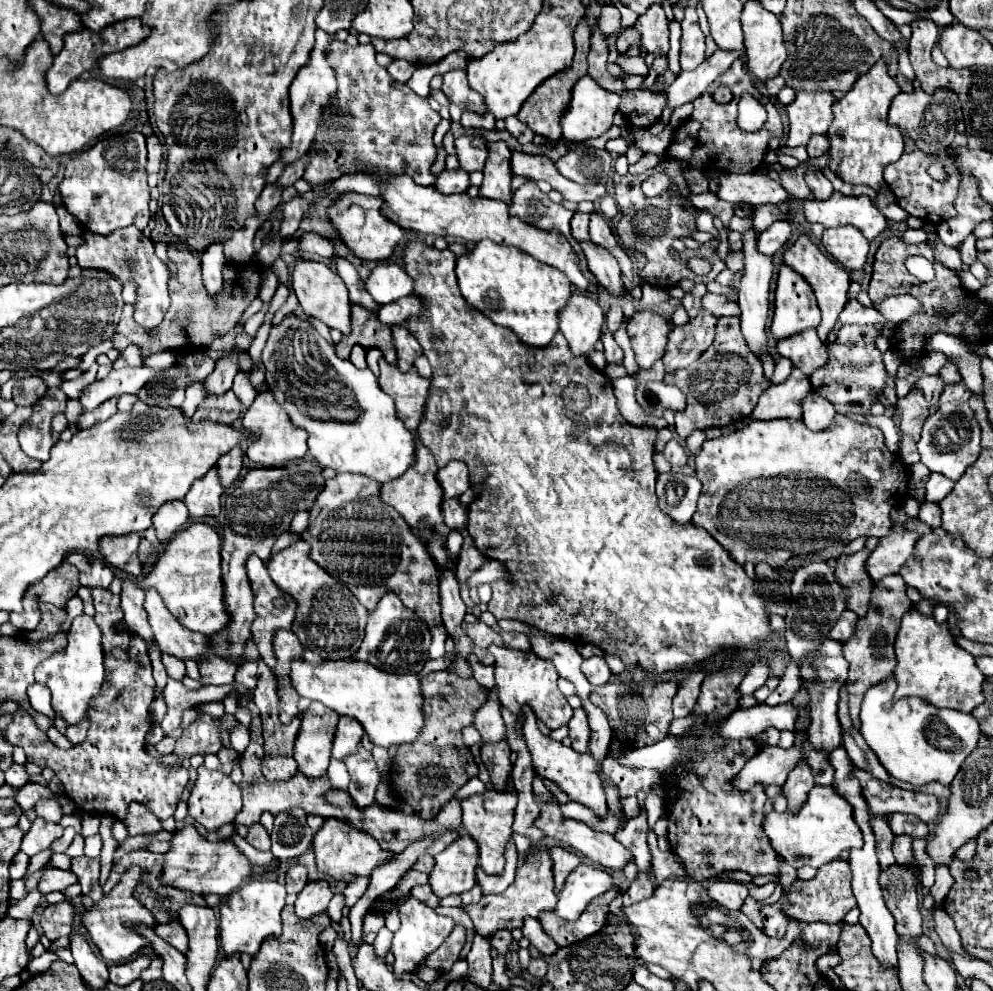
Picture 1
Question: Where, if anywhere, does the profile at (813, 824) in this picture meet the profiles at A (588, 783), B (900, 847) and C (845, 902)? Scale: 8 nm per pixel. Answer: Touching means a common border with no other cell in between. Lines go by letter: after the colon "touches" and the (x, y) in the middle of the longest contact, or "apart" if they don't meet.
A: apart
B: apart
C: touches (827, 862)

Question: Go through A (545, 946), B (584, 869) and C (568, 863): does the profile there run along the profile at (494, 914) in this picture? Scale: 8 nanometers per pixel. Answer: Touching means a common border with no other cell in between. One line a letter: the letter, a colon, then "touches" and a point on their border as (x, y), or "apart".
A: touches (526, 917)
B: touches (556, 902)
C: touches (551, 872)

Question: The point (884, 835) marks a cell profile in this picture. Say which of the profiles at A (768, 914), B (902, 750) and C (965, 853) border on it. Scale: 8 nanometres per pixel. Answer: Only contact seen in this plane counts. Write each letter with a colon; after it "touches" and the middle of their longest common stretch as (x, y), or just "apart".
A: apart
B: apart
C: apart

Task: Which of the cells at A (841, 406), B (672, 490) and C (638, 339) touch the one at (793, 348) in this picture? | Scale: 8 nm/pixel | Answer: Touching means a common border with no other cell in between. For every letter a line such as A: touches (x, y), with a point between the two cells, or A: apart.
A: touches (824, 363)
B: apart
C: apart

